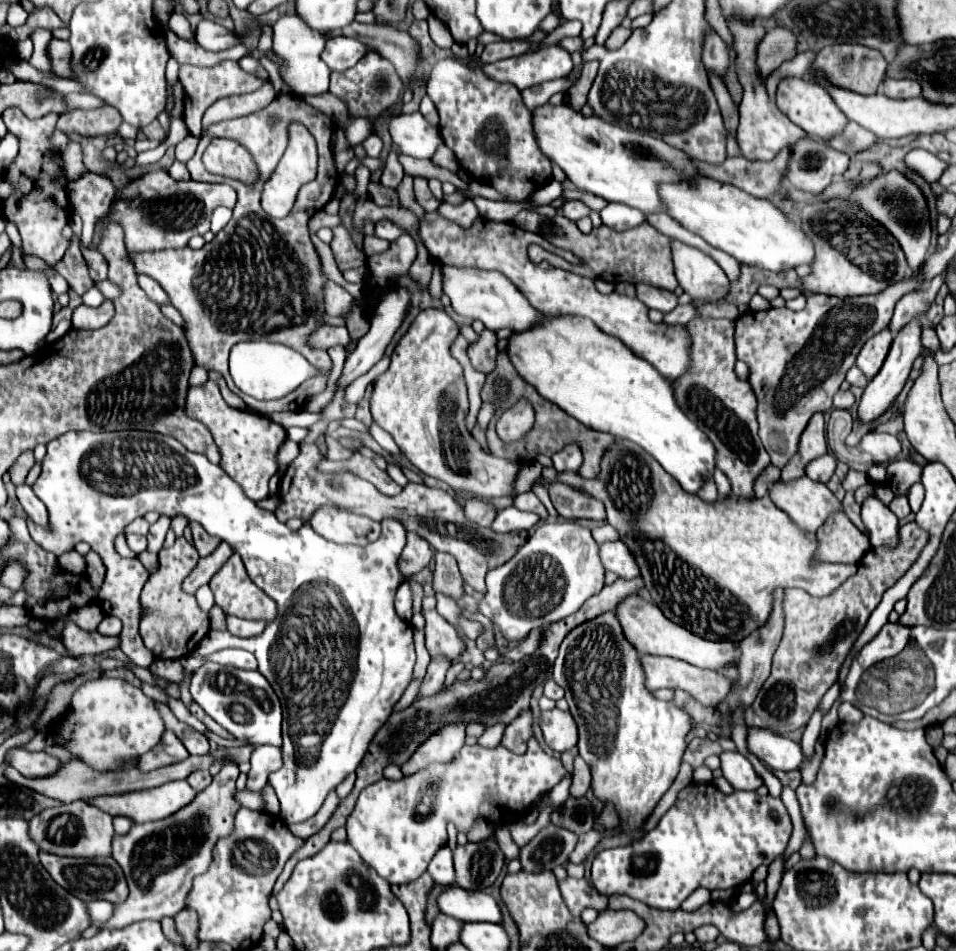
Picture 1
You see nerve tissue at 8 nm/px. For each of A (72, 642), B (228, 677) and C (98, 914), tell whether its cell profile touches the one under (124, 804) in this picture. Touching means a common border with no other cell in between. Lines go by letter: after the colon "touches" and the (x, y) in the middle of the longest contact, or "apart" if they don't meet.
A: apart
B: apart
C: apart

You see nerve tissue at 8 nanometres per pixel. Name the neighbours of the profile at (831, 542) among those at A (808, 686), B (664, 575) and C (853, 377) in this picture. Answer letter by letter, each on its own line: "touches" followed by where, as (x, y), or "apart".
A: touches (863, 555)
B: touches (829, 561)
C: apart

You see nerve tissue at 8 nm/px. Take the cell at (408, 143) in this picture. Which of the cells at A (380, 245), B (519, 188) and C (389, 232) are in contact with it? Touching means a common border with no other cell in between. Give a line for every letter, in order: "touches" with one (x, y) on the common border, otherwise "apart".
A: apart
B: touches (440, 135)
C: apart

